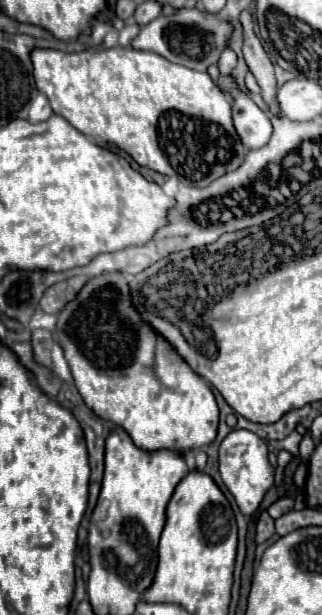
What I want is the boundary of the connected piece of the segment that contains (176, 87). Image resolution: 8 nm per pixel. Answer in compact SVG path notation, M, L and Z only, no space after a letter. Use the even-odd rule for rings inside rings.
M110 47L110 49L100 49L100 51L80 51L80 53L64 53L58 49L32 49L30 51L30 59L34 65L34 81L40 93L44 93L50 101L50 107L56 115L62 115L72 127L76 127L80 133L90 136L94 141L101 142L112 141L116 143L120 149L124 149L126 153L130 153L140 165L150 167L162 175L170 175L176 177L178 181L182 181L184 185L190 187L202 187L208 185L210 181L214 181L214 177L220 177L222 173L228 173L230 169L236 169L242 163L242 157L246 155L246 147L242 145L242 141L238 141L238 135L234 133L234 125L232 125L232 113L230 113L230 101L224 93L220 93L218 85L210 79L208 73L202 71L194 71L194 69L186 69L184 65L174 65L170 61L166 61L162 55L152 53L152 51L136 51L132 47Z

